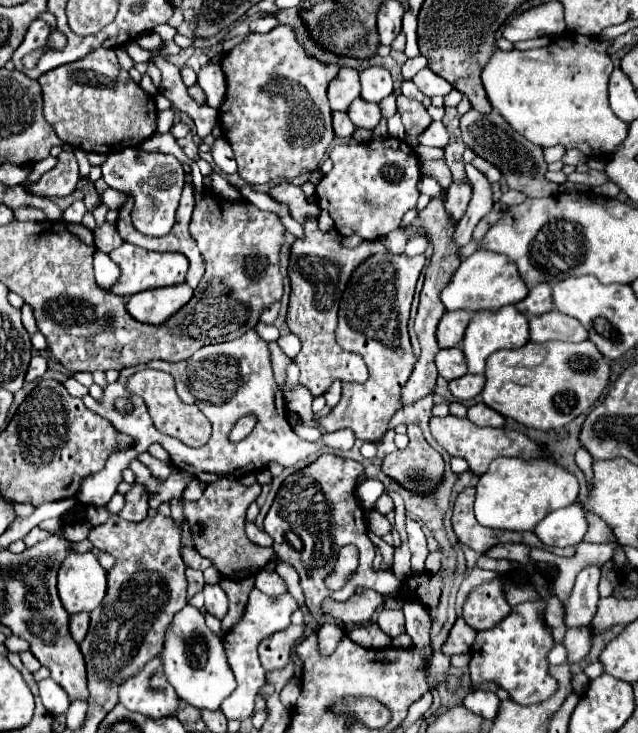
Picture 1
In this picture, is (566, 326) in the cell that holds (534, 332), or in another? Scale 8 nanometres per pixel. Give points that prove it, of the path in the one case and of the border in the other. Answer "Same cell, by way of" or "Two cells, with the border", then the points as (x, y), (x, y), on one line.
Same cell, by way of (550, 333)

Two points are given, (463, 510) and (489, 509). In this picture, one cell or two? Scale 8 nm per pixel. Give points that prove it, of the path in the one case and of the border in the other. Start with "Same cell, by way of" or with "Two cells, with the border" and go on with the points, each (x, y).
Two cells, with the border (475, 487), (476, 498), (474, 501), (474, 513), (476, 519), (479, 521), (479, 524), (482, 524), (484, 527), (496, 528), (501, 530), (534, 531)

